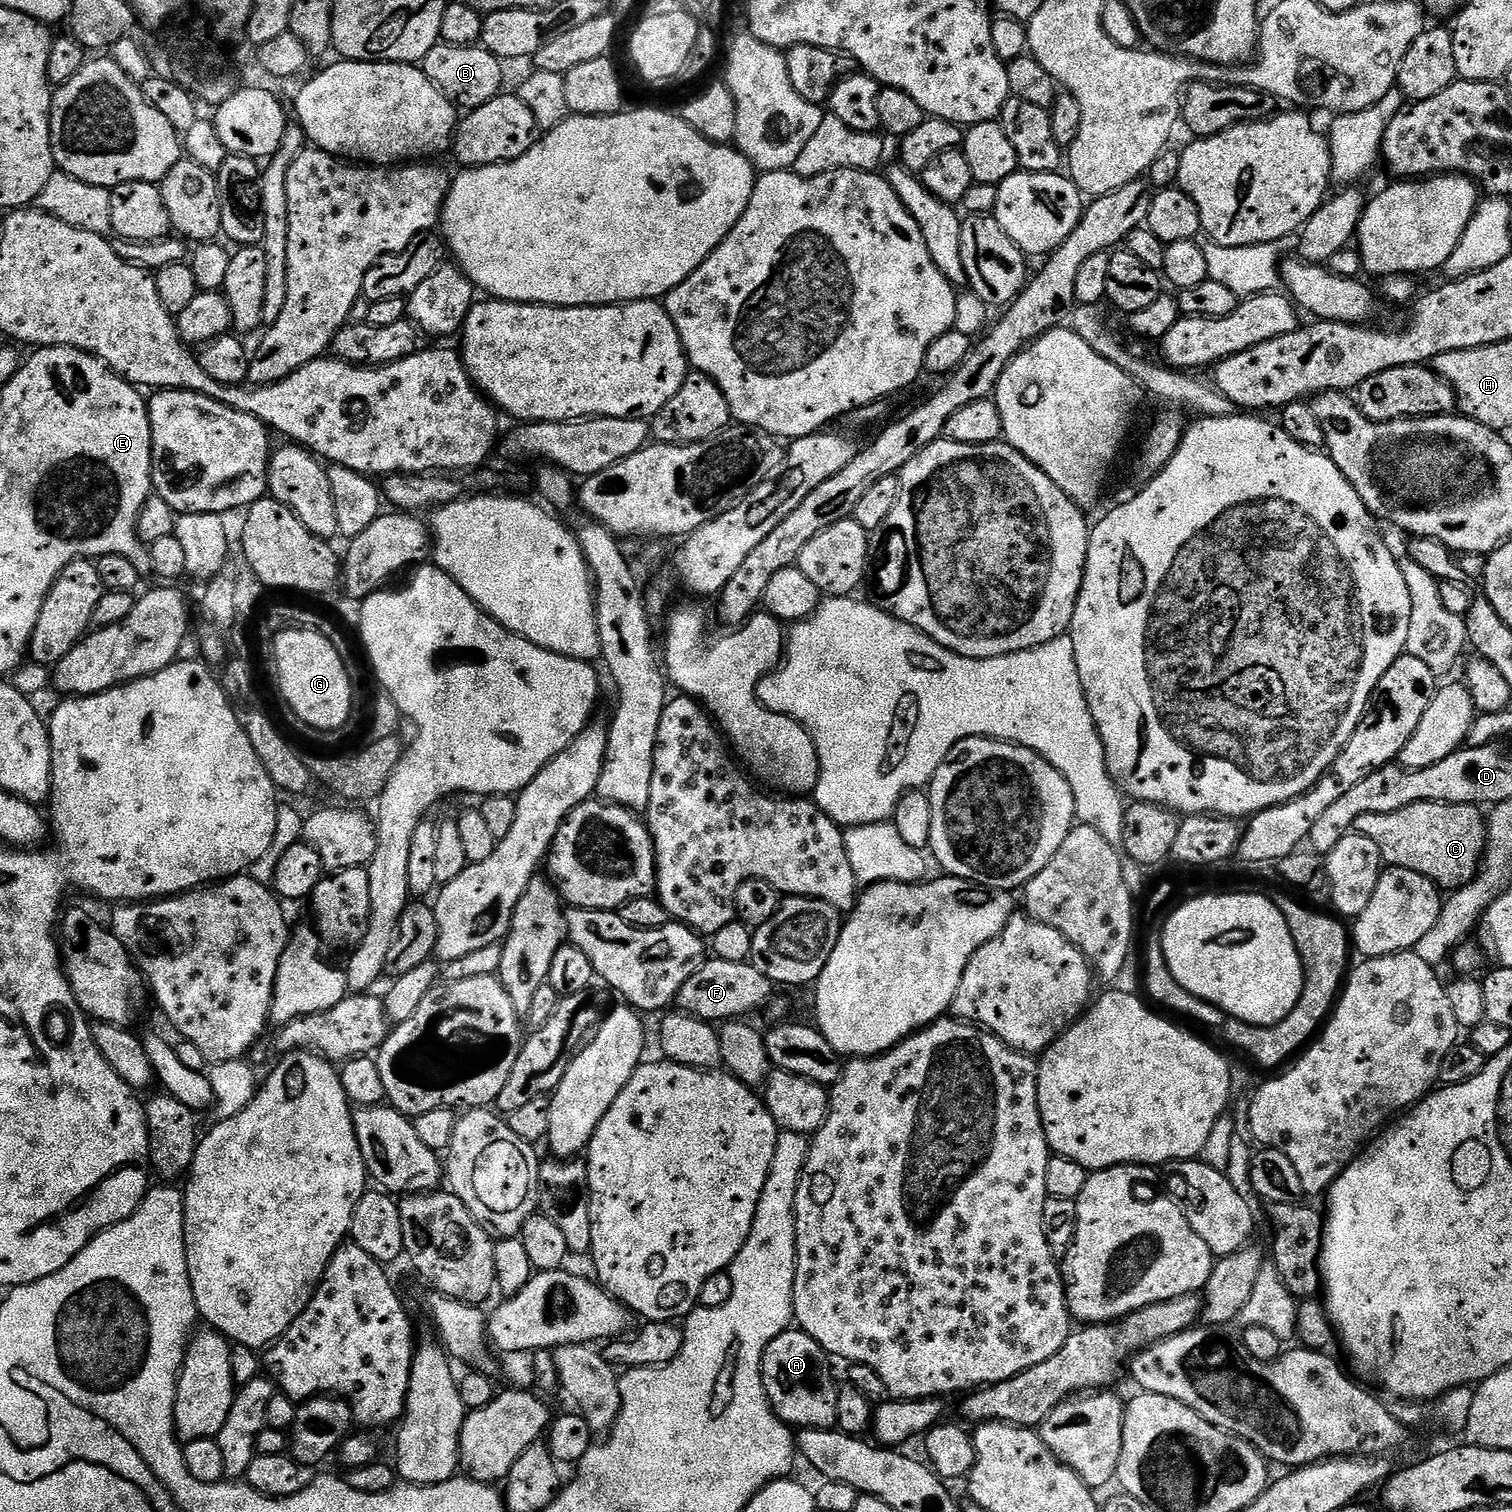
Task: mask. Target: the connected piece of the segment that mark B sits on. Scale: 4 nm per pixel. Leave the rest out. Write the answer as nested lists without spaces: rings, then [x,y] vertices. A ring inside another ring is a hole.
[[[443,42],[436,44],[430,54],[422,62],[426,78],[434,82],[434,86],[444,97],[452,101],[453,105],[464,110],[471,110],[490,102],[494,97],[501,95],[504,84],[505,65],[490,50],[482,46],[454,46]]]

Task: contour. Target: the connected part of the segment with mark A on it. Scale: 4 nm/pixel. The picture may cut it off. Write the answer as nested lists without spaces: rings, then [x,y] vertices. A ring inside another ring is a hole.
[[[789,1330],[770,1342],[762,1358],[762,1382],[776,1416],[796,1430],[836,1428],[840,1388],[832,1377],[830,1357],[810,1334]]]

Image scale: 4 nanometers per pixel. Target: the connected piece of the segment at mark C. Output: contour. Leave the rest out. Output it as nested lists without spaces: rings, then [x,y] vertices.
[[[1422,802],[1406,806],[1402,810],[1394,810],[1390,814],[1362,814],[1354,831],[1374,841],[1380,851],[1380,859],[1385,865],[1414,870],[1417,874],[1430,878],[1441,890],[1455,890],[1472,883],[1485,859],[1484,844],[1489,843],[1485,813],[1475,804]]]

